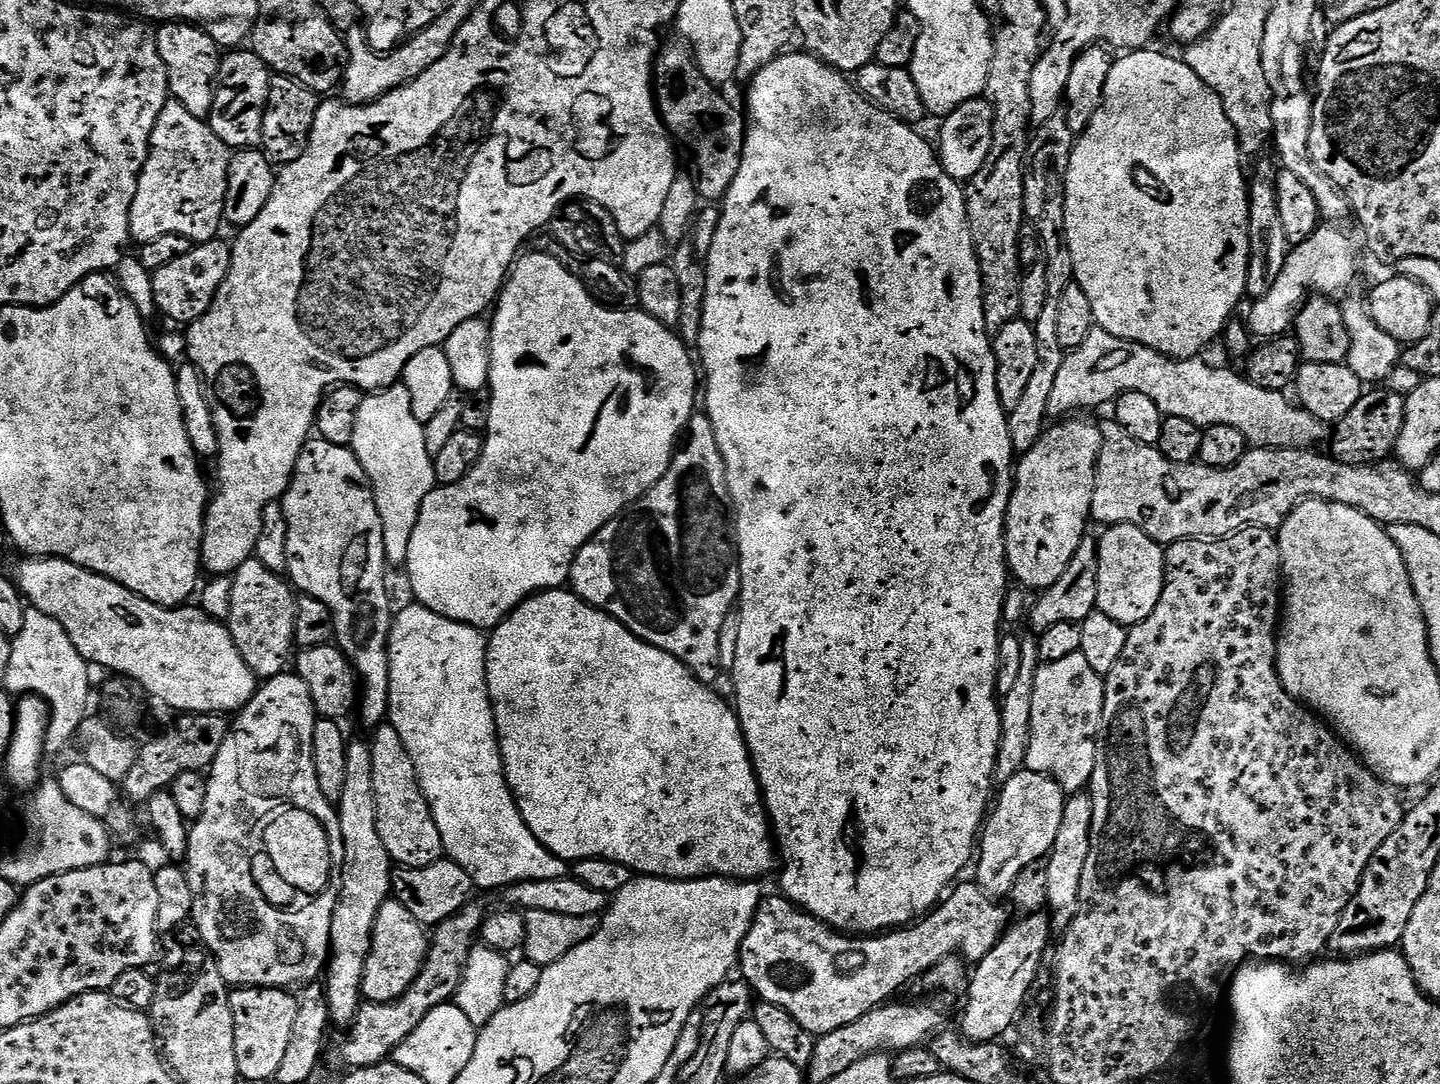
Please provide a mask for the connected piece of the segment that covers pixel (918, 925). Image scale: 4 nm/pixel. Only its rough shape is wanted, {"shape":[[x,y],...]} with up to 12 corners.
{"shape":[[975,883],[883,934],[765,895],[740,947],[760,1000],[825,1036],[1009,927]]}

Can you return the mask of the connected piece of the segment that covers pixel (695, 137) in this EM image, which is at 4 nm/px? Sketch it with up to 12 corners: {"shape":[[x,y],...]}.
{"shape":[[678,34],[652,87],[704,202],[734,182],[746,120]]}

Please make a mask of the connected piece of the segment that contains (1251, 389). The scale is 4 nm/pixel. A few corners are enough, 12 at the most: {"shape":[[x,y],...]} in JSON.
{"shape":[[1096,330],[1076,400],[1146,394],[1252,448],[1315,449],[1325,421],[1247,375]]}

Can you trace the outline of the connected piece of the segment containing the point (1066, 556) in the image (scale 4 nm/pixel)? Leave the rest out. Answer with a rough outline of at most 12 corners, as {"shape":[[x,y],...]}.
{"shape":[[1064,420],[1019,457],[1008,571],[1062,578],[1086,537],[1100,428]]}

